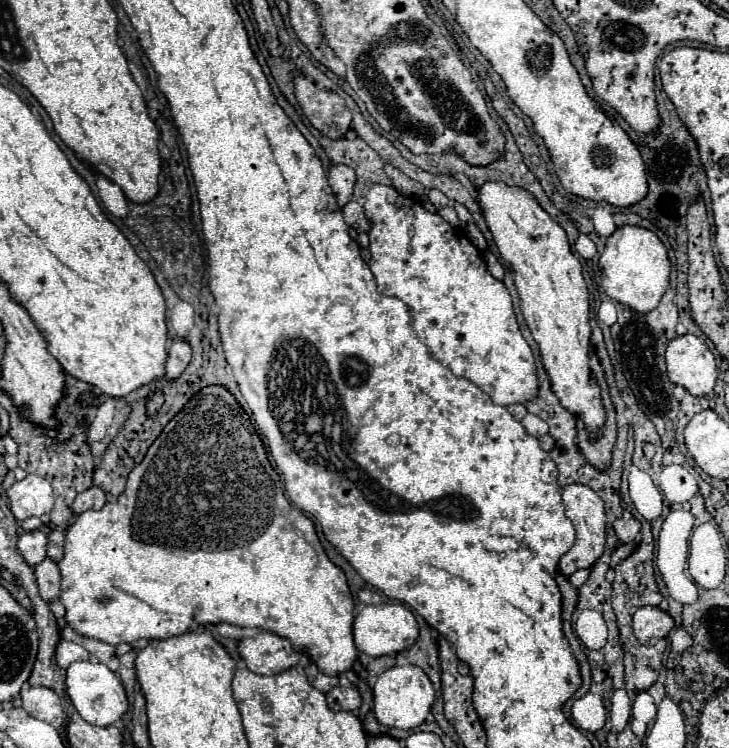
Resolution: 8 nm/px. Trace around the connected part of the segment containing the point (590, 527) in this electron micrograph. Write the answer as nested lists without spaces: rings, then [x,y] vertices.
[[[569,484],[561,488],[561,498],[563,498],[563,506],[565,506],[565,516],[573,522],[575,526],[575,544],[569,552],[565,552],[559,560],[559,568],[565,576],[571,576],[575,570],[579,568],[591,568],[597,558],[603,554],[603,546],[605,546],[605,524],[607,524],[607,516],[605,516],[605,504],[603,500],[585,484]]]

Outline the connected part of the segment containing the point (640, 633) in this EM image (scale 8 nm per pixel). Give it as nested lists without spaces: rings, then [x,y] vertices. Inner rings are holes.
[[[643,606],[633,614],[633,632],[643,646],[655,646],[673,628],[673,618],[655,606]]]

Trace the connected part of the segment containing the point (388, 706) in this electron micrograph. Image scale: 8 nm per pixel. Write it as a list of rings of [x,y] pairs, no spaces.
[[[393,666],[383,672],[373,688],[373,712],[383,726],[401,730],[413,730],[421,726],[429,714],[436,698],[436,691],[427,674],[417,666]]]

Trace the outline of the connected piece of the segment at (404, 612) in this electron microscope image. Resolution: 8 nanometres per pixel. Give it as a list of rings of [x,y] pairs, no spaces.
[[[383,602],[379,606],[365,606],[357,616],[353,624],[353,636],[355,636],[355,646],[359,652],[379,658],[387,654],[397,654],[405,648],[411,648],[419,636],[419,626],[413,616],[413,612],[403,606],[400,602]]]

